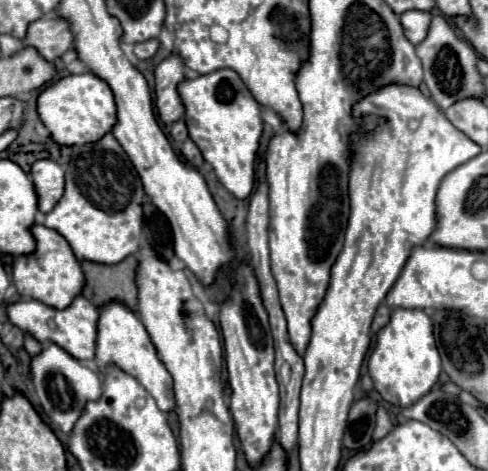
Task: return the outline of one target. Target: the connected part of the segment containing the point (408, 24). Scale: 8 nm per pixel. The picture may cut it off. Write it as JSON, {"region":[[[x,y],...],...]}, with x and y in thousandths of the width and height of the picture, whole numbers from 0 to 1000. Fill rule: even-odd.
{"region":[[[838,21],[822,30],[822,51],[830,64],[830,76],[838,81],[842,93],[859,93],[863,85],[871,85],[875,68],[879,68],[879,51],[883,51],[887,34],[883,25],[859,25],[859,21]]]}

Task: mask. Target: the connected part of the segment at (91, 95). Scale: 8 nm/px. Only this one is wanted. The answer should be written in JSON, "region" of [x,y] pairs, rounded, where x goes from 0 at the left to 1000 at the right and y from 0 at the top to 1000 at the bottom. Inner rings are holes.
{"region":[[[158,157],[133,161],[92,187],[76,212],[80,246],[109,297],[129,310],[170,310],[182,301],[207,297],[240,263],[240,225],[232,195],[215,170],[195,157]]]}

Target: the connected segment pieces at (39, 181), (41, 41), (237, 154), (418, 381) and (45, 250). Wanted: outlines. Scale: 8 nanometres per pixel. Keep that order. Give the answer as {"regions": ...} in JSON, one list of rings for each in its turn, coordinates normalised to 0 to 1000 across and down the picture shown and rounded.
{"regions":[[[[76,340],[64,352],[64,378],[80,416],[80,446],[96,454],[129,416],[133,365],[113,340]]],[[[105,30],[59,51],[51,89],[55,98],[72,98],[88,123],[113,127],[150,98],[150,68],[133,38]]],[[[469,144],[441,149],[436,157],[404,161],[400,170],[375,170],[367,200],[379,225],[379,259],[387,293],[412,318],[420,344],[436,352],[445,382],[486,420],[502,425],[518,412],[527,365],[523,335],[539,285],[535,229],[498,178],[498,170]]],[[[809,654],[801,679],[773,709],[773,735],[752,769],[764,820],[789,854],[834,866],[871,841],[904,794],[904,760],[887,718],[887,684],[867,658]]],[[[72,476],[64,493],[72,501],[76,531],[72,539],[39,544],[27,556],[27,603],[51,637],[72,633],[121,658],[137,654],[166,624],[166,611],[174,611],[174,582],[166,577],[166,556],[150,544],[141,514],[121,493],[109,493],[84,476]]]]}

